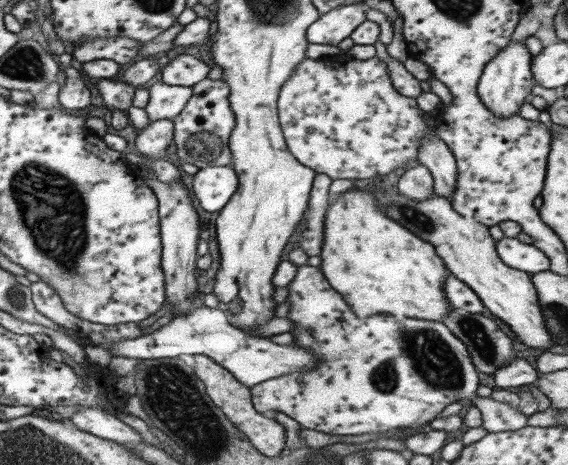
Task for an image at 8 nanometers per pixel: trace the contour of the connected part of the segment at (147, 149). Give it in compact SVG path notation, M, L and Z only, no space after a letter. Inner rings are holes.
M172 119L150 121L135 136L137 152L148 159L160 159L166 155L166 147L173 143Z

